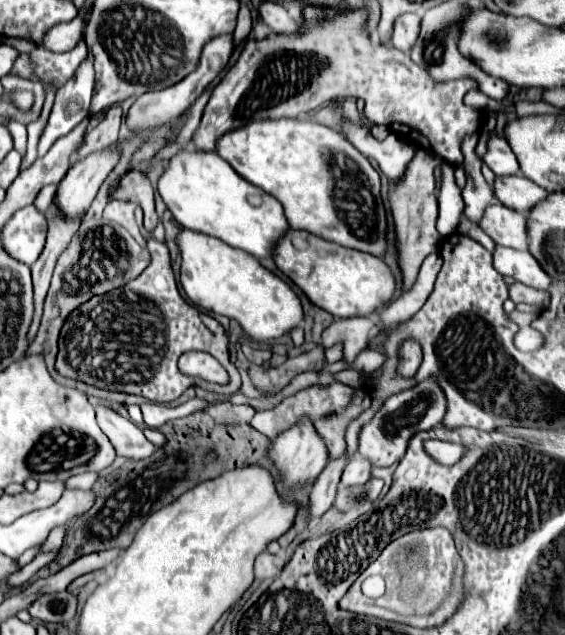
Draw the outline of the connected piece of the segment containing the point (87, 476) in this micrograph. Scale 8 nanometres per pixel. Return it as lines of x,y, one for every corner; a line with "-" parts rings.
81,473
81,475
69,477
69,479
65,481
65,489
83,489
83,491
87,491
87,489
93,487
95,479
97,479
95,473

